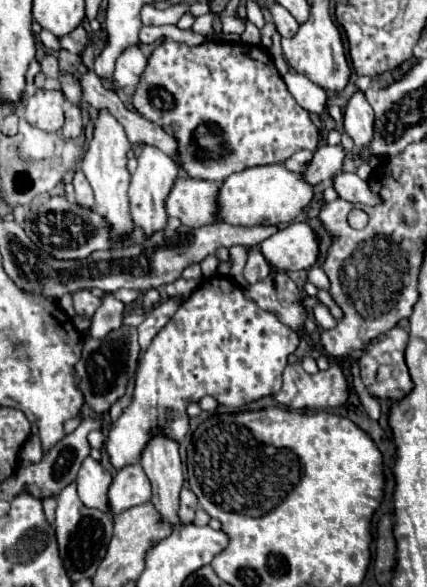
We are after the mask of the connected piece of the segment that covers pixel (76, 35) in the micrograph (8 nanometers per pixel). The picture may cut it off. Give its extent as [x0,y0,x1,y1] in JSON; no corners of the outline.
[59,27,89,55]

